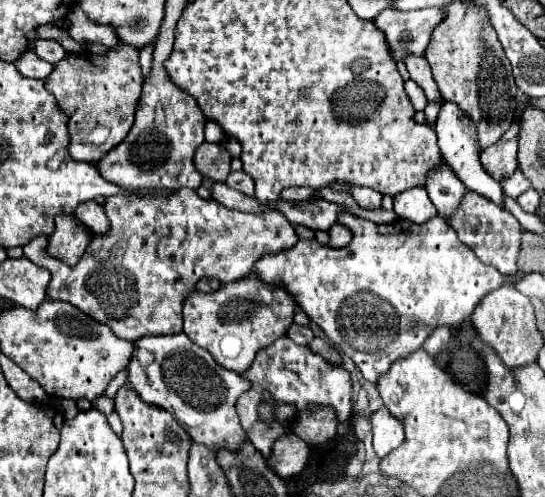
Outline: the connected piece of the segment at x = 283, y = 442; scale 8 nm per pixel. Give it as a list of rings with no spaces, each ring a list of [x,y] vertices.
[[[282,434],[274,444],[268,456],[268,468],[272,468],[278,476],[288,478],[302,472],[308,462],[308,444],[300,440],[296,434]]]

